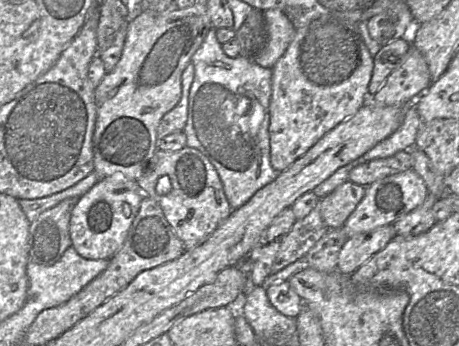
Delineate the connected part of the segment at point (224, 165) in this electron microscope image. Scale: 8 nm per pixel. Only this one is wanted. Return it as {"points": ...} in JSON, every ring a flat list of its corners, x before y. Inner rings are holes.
{"points":[[214,28,209,30,200,47,192,55,191,62,194,66,194,80,189,91,187,121,183,130,184,134,186,135,186,146,197,149,208,158,218,173,218,176,223,185,225,196,231,209,235,210,244,205,258,190,272,182,279,174,270,164,270,143,268,127,269,105,272,93,272,68,264,68,259,66,254,62,253,58,243,56,231,58,225,55,222,51,221,44,216,38,216,29]]}

